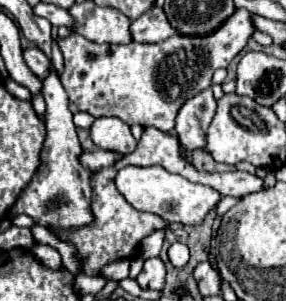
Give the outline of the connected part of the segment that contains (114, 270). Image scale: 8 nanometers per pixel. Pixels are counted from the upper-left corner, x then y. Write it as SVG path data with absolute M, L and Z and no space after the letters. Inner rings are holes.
M124 260L124 262L112 262L110 266L104 266L104 268L102 268L102 276L108 278L108 280L122 280L122 278L128 276L128 274L124 274L124 272L128 272L126 260Z

